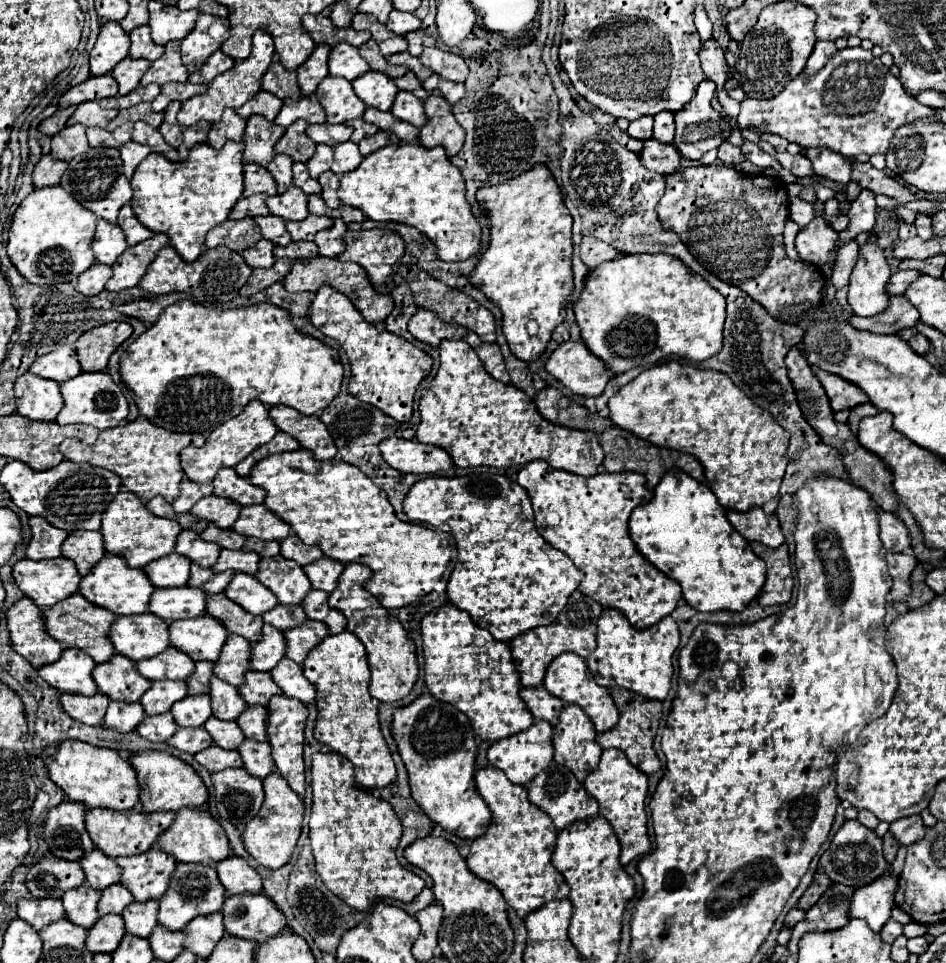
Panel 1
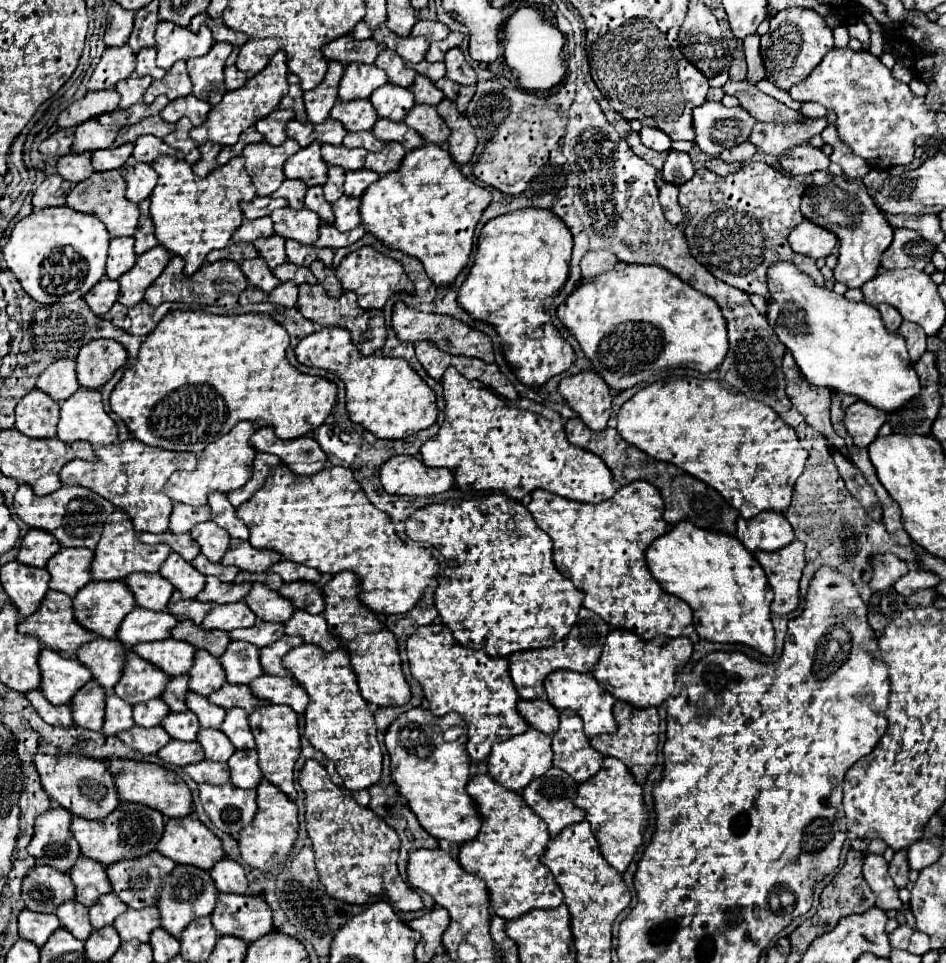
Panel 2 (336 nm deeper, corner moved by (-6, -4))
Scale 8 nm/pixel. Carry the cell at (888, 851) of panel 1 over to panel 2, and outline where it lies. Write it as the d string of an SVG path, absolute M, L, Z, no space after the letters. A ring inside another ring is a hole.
M896 851L894 859L890 861L890 877L894 879L898 889L904 889L908 885L908 873L910 873L910 865L906 851Z

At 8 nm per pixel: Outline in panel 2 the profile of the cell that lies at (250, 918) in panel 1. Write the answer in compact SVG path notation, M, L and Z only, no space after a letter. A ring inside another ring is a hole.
M218 895L218 905L210 915L220 935L230 935L252 943L268 935L272 927L272 909L258 895Z

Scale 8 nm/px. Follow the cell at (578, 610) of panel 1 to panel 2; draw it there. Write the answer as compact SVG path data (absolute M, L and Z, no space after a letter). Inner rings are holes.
M582 607L578 613L578 621L574 623L572 631L566 635L566 639L554 643L548 649L532 649L532 651L520 651L520 653L510 655L508 669L510 669L510 677L516 685L520 699L544 699L542 681L552 671L558 671L558 669L570 669L570 671L578 671L578 673L592 671L594 665L598 663L598 657L602 653L602 645L604 645L608 633L610 633L610 625L606 621L602 621L602 617L598 617L596 613L590 613L590 609Z

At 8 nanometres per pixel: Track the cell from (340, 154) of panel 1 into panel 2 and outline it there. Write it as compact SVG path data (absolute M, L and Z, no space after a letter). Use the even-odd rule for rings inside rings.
M354 171L354 173L346 173L346 181L344 181L344 193L350 197L362 197L362 193L374 183L378 181L378 173L374 171Z

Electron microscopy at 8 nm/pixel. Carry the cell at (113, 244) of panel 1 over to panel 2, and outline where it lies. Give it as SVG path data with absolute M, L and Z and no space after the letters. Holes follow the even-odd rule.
M116 237L110 241L110 253L108 253L108 265L106 275L108 279L120 279L126 271L130 271L136 263L134 253L134 239L132 237Z

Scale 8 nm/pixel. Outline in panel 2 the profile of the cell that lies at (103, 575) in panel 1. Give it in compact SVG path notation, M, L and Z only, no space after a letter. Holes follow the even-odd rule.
M90 581L86 587L80 589L80 593L74 597L72 609L74 609L74 619L88 631L104 637L104 639L116 639L118 627L122 619L136 607L136 601L126 587L124 581L100 581L94 583Z

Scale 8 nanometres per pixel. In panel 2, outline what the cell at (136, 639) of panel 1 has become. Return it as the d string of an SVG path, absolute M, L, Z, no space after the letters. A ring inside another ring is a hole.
M94 639L78 649L76 659L86 665L92 673L92 679L98 681L106 691L114 689L122 675L124 667L124 645L112 639Z

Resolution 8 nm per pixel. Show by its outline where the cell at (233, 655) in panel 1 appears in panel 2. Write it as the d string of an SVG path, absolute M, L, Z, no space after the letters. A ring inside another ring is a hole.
M198 649L194 653L194 663L192 663L188 677L190 677L188 689L202 697L208 697L210 693L214 693L216 689L220 689L226 683L222 665L218 663L216 657L206 653L204 649Z

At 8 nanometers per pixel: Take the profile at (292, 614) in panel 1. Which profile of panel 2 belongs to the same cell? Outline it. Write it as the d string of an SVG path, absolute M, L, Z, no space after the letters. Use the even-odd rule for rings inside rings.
M258 621L254 627L230 631L228 637L232 641L246 641L246 643L252 643L256 647L266 647L272 641L278 641L280 637L284 637L284 625L274 625L274 623Z

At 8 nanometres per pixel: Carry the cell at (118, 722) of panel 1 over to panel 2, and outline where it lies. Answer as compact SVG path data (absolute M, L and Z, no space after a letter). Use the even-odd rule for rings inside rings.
M114 691L106 693L106 715L104 715L102 733L116 735L116 733L130 729L130 727L134 727L132 707L126 701L122 701L120 697L116 697Z

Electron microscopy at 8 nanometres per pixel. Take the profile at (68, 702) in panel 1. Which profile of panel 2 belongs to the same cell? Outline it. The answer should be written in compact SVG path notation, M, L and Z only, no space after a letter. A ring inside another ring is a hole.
M34 689L26 693L26 699L32 703L32 707L38 711L38 715L56 727L70 727L72 725L72 711L70 705L52 705L40 689Z

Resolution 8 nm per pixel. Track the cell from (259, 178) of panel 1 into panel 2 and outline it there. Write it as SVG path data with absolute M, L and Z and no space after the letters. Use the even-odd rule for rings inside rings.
M256 197L250 203L242 203L242 211L246 219L258 219L270 215L274 209L286 207L286 199L274 199L274 197Z

